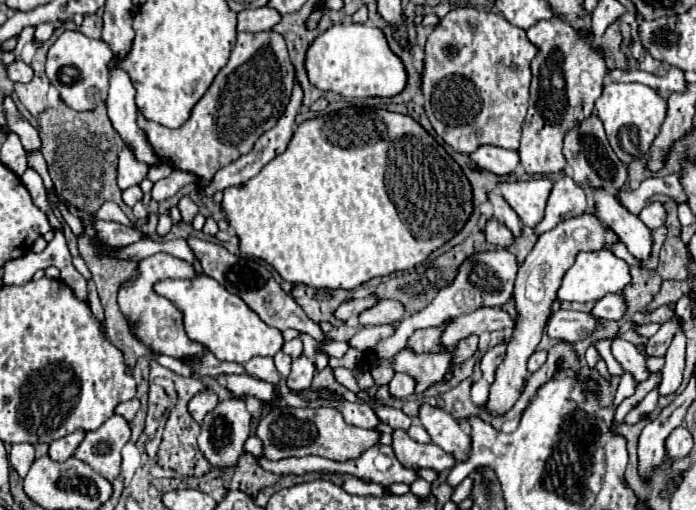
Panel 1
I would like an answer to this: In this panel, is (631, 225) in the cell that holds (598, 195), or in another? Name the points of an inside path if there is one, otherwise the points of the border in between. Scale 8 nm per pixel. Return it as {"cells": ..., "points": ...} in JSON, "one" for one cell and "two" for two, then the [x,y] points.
{"cells":"one","points":[[617,211]]}

